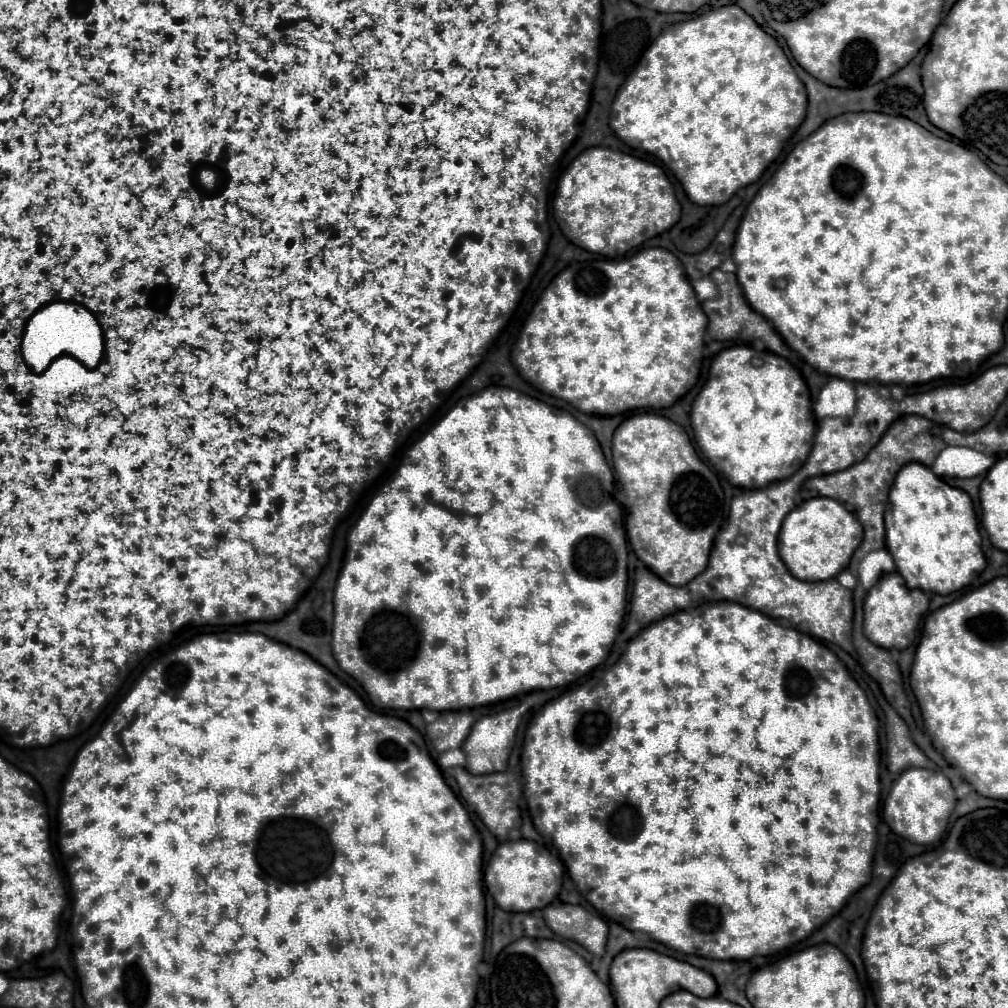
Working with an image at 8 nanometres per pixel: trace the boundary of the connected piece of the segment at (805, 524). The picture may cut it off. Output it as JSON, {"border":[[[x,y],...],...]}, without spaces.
{"border":[[[818,497],[804,501],[788,513],[778,535],[778,549],[782,561],[796,579],[826,581],[834,579],[840,571],[848,567],[850,557],[860,545],[862,537],[862,525],[842,503],[830,497]]]}

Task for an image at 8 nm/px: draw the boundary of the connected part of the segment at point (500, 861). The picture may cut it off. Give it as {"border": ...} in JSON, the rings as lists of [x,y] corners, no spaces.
{"border":[[[520,839],[500,843],[494,851],[488,867],[484,869],[484,883],[494,901],[510,913],[530,913],[534,909],[548,907],[562,889],[564,867],[544,845],[536,841]]]}

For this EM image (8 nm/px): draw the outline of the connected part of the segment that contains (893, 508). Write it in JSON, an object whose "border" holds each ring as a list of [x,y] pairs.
{"border":[[[918,461],[898,471],[888,493],[884,521],[886,549],[908,587],[950,595],[968,587],[986,567],[978,521],[968,493],[950,487]]]}

